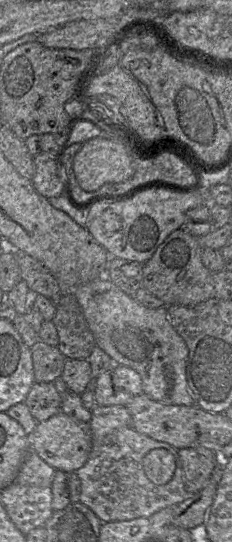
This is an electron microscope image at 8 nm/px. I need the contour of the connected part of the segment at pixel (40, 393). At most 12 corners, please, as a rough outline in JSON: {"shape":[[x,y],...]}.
{"shape":[[34,382],[24,403],[39,423],[60,413],[53,382]]}

